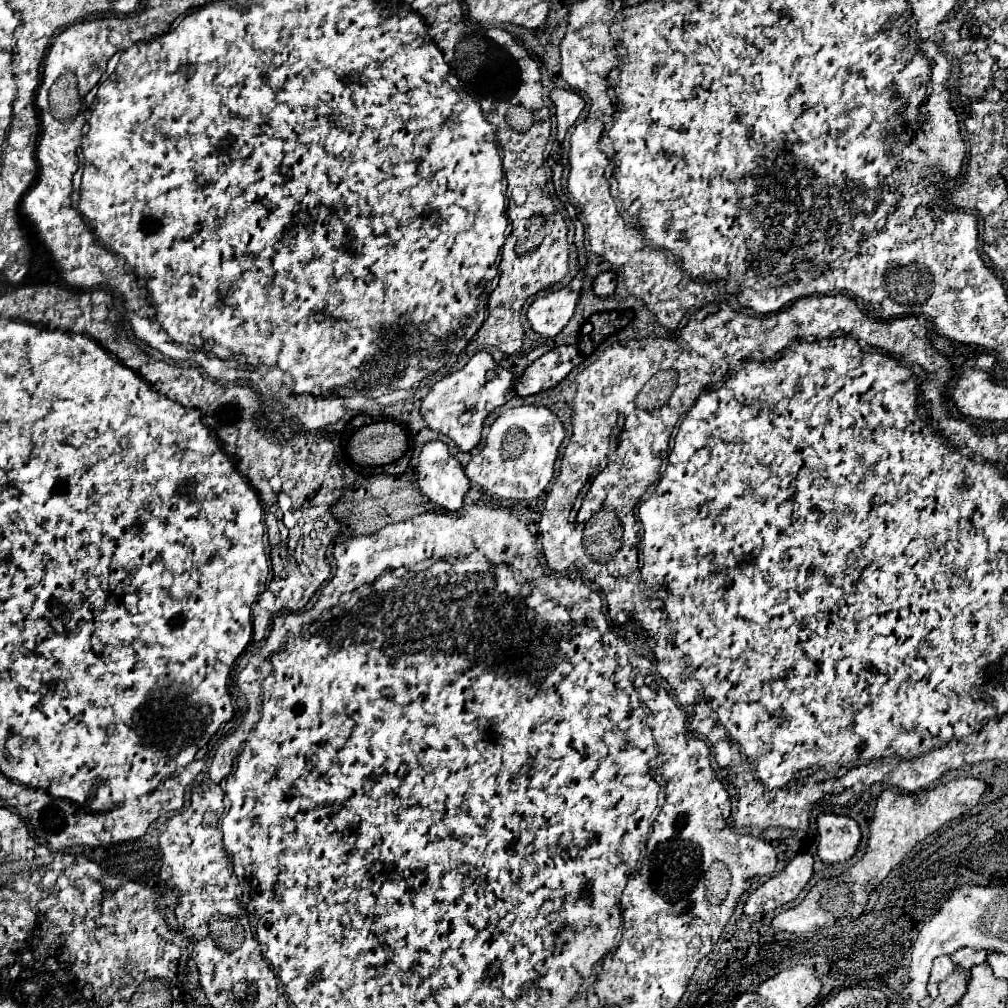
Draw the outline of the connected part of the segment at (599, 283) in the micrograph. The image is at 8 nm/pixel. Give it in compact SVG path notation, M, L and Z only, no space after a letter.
M605 272L605 274L599 274L593 282L593 292L597 296L611 296L617 288L617 274L615 272Z

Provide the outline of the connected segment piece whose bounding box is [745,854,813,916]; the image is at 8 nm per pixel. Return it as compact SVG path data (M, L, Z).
M797 854L781 874L767 880L745 902L745 914L769 912L793 902L813 876L813 856Z

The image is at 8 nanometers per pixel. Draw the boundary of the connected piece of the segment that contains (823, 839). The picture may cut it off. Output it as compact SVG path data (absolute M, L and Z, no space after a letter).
M821 814L817 818L819 828L819 858L823 862L847 862L855 856L861 842L861 830L849 816Z

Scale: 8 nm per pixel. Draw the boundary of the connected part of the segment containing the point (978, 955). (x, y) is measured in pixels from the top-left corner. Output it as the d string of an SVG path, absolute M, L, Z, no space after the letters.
M963 948L959 952L955 952L951 958L957 960L959 966L963 966L965 970L973 968L975 964L981 964L987 960L987 952L985 950L973 950L973 948Z

